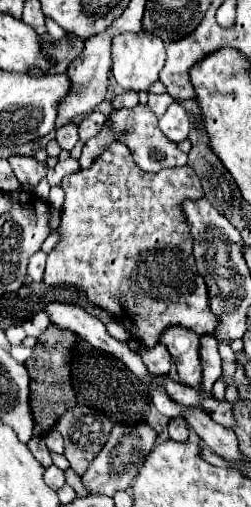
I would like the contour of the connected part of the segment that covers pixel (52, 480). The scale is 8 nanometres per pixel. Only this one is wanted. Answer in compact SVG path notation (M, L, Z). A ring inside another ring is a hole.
M51 465L47 471L45 471L45 483L53 489L53 491L59 491L63 485L65 485L65 475L61 469L57 469L55 465Z

